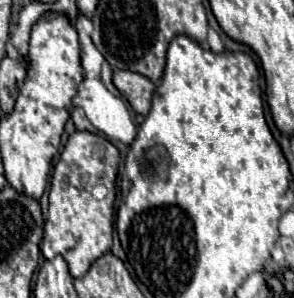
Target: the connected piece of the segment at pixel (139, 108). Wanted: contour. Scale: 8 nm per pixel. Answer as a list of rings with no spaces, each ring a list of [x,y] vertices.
[[[117,70],[113,72],[113,84],[121,92],[123,98],[131,104],[137,114],[147,114],[151,96],[155,92],[155,82],[143,74],[131,70]]]

